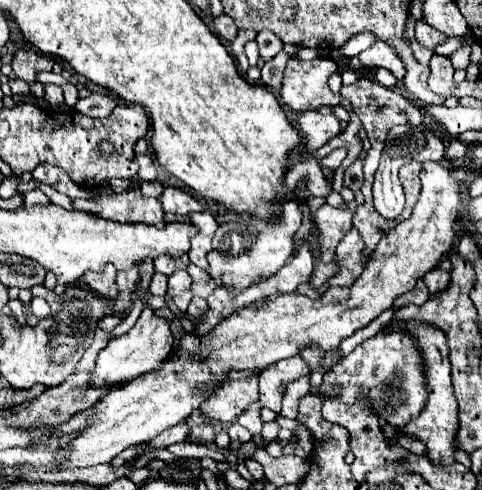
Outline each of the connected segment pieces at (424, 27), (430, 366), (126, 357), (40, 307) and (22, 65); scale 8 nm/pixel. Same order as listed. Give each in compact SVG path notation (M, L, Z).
M418 21L418 25L416 25L416 37L418 37L420 43L424 43L430 49L434 49L438 43L444 41L442 33L438 33L436 29L432 29L426 21Z
M402 323L402 327L406 327L406 331L416 339L424 361L426 361L426 381L428 381L428 403L422 409L422 413L412 419L406 427L402 427L400 431L404 435L414 435L414 439L426 443L428 447L428 457L432 459L432 463L454 463L454 451L456 451L456 431L458 431L458 405L456 405L456 397L452 393L452 381L450 381L450 361L448 361L448 345L446 345L446 337L440 329L430 327L426 323Z
M146 305L142 315L138 317L136 325L122 337L112 339L110 345L98 355L96 361L96 369L94 369L94 385L102 387L104 383L116 383L116 381L124 381L124 379L134 379L138 375L150 373L150 371L158 371L164 363L164 359L168 357L168 353L174 347L174 335L170 329L170 323L162 317L156 315L156 309Z
M39 297L32 298L31 309L33 314L39 319L47 318L51 314L48 304L45 302L45 300Z
M20 49L12 59L12 69L18 79L24 79L28 85L36 81L36 73L40 71L52 71L54 59L46 57L32 49Z

